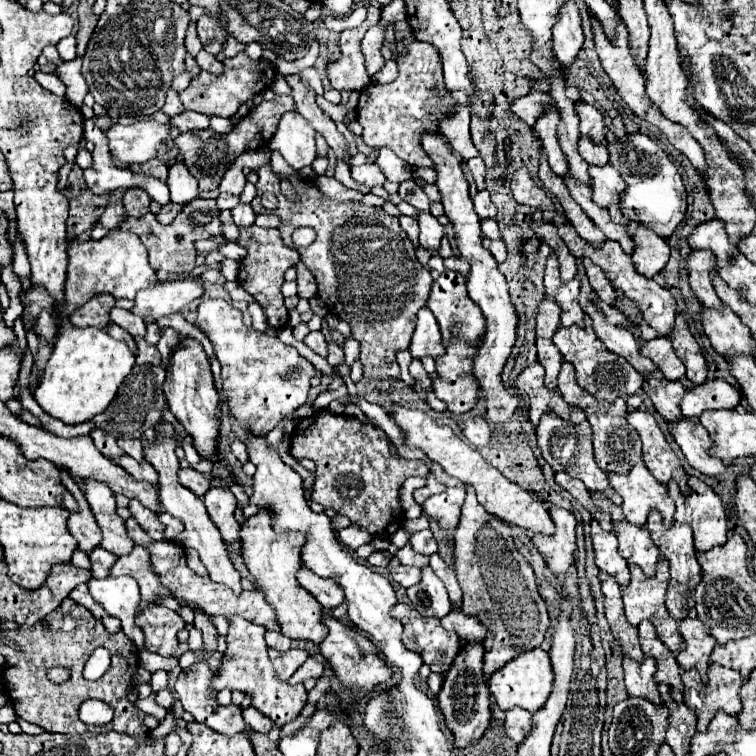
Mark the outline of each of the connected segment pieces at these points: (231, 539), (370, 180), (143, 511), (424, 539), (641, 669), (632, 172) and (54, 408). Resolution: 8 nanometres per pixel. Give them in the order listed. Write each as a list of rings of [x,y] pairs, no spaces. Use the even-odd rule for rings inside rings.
[[[214,486],[204,496],[204,504],[206,504],[206,510],[208,510],[212,522],[222,532],[222,540],[228,544],[230,552],[240,554],[240,536],[238,536],[238,532],[240,532],[242,524],[234,518],[234,510],[236,510],[234,494],[228,488]]]
[[[366,164],[366,166],[354,166],[352,168],[352,178],[358,184],[366,184],[366,186],[382,186],[386,182],[384,172],[380,170],[378,164]]]
[[[130,500],[130,512],[138,520],[138,524],[154,538],[154,540],[164,540],[164,524],[160,524],[158,516],[148,510],[146,506],[140,504],[140,500]]]
[[[422,530],[422,532],[412,534],[410,544],[412,544],[414,552],[418,552],[422,556],[432,556],[436,552],[436,548],[438,548],[436,546],[436,540],[434,540],[434,536],[432,536],[430,530]]]
[[[624,656],[624,680],[626,680],[626,688],[630,696],[640,696],[646,698],[650,702],[654,702],[656,706],[662,704],[660,694],[656,690],[656,682],[654,682],[654,672],[656,672],[656,660],[654,658],[646,658],[642,664]]]
[[[642,132],[626,134],[624,140],[608,144],[610,164],[624,176],[626,190],[620,198],[620,210],[628,220],[640,222],[652,228],[658,236],[668,238],[686,214],[686,188],[676,166],[670,162],[666,152]]]
[[[68,326],[54,342],[54,352],[44,368],[44,376],[34,392],[38,406],[64,424],[82,424],[102,414],[114,400],[122,380],[134,366],[134,354],[124,342],[114,340],[100,328]]]

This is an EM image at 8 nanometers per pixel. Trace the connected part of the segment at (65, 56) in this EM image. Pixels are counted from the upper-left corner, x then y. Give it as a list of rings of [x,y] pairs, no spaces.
[[[74,36],[64,38],[56,48],[58,48],[62,60],[74,60],[76,58],[76,38]]]

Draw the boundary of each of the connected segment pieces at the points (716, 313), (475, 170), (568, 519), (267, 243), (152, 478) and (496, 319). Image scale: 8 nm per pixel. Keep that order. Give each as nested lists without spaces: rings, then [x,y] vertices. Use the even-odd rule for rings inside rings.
[[[724,306],[724,310],[712,310],[702,308],[700,310],[700,322],[702,330],[710,338],[714,350],[722,356],[728,356],[730,352],[752,356],[752,336],[748,332],[748,326],[740,322],[740,318]]]
[[[476,156],[476,158],[468,160],[466,164],[468,164],[468,168],[470,168],[472,176],[474,176],[474,182],[476,182],[478,190],[484,190],[484,188],[486,188],[486,186],[484,186],[484,172],[486,172],[486,168],[484,168],[482,158],[480,158],[480,156]]]
[[[550,508],[550,516],[556,524],[554,536],[534,534],[532,542],[536,550],[546,560],[548,570],[562,578],[568,568],[574,564],[574,550],[576,550],[576,520],[568,510],[562,508]]]
[[[248,226],[248,228],[240,228],[240,246],[244,246],[248,250],[248,256],[240,262],[240,272],[238,272],[238,284],[254,296],[254,300],[262,306],[264,316],[268,320],[268,324],[276,330],[284,328],[288,324],[288,310],[284,306],[284,296],[280,292],[280,286],[284,282],[284,272],[292,266],[296,266],[300,262],[300,254],[294,248],[288,248],[282,244],[280,232],[278,228],[258,228]]]
[[[118,456],[114,460],[114,464],[122,466],[126,472],[130,472],[136,480],[146,480],[146,482],[152,482],[152,484],[158,484],[158,476],[156,476],[156,470],[146,462],[146,460],[132,460],[130,456]]]
[[[424,134],[422,136],[422,146],[424,146],[426,154],[434,162],[434,170],[438,174],[436,186],[438,186],[438,190],[442,194],[442,204],[444,204],[446,216],[452,222],[458,250],[470,264],[468,294],[482,308],[482,314],[486,318],[486,336],[484,336],[482,346],[478,348],[478,354],[474,358],[474,376],[478,378],[478,382],[480,382],[480,386],[482,386],[482,390],[486,394],[486,420],[492,422],[494,426],[504,426],[506,422],[510,422],[510,418],[516,414],[516,408],[518,408],[518,398],[508,394],[504,384],[502,384],[502,368],[504,368],[506,360],[510,358],[512,348],[516,344],[518,314],[516,314],[516,310],[514,310],[514,306],[510,302],[506,278],[498,272],[498,262],[480,244],[480,240],[482,240],[480,216],[474,212],[472,198],[468,196],[468,182],[464,178],[460,158],[452,152],[452,146],[444,138],[434,136],[434,134]]]

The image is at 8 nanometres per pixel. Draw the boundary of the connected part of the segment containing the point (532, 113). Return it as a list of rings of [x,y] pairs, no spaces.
[[[534,92],[534,94],[526,94],[522,98],[516,98],[512,104],[510,104],[510,110],[522,120],[526,122],[528,126],[534,126],[536,118],[542,116],[544,108],[542,104],[550,104],[552,102],[552,96],[546,94],[546,92]]]

